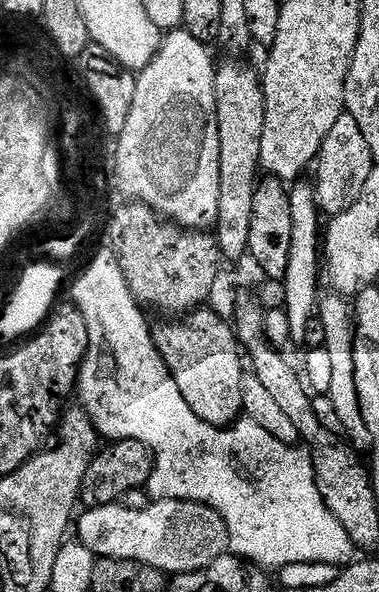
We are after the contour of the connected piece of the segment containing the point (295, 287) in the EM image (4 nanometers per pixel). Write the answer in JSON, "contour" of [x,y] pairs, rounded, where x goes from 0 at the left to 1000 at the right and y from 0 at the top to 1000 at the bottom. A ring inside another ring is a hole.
{"contour":[[[781,309],[765,319],[765,341],[770,360],[770,394],[763,424],[757,459],[747,475],[752,485],[752,508],[747,517],[760,530],[768,556],[770,583],[802,583],[807,546],[834,529],[842,517],[842,463],[847,456],[847,394],[850,380],[842,382],[847,356],[836,348],[834,319],[815,309]],[[778,316],[778,318],[776,318]]]}

